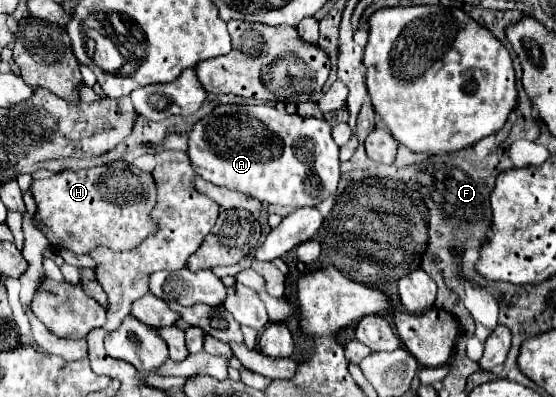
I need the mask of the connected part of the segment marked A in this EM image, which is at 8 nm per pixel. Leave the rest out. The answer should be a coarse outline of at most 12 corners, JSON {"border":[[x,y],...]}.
{"border":[[268,104],[216,106],[188,156],[264,204],[336,192],[330,124]]}

